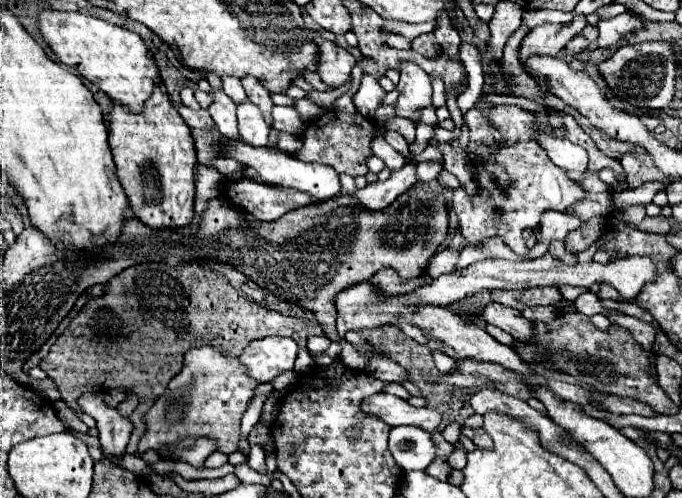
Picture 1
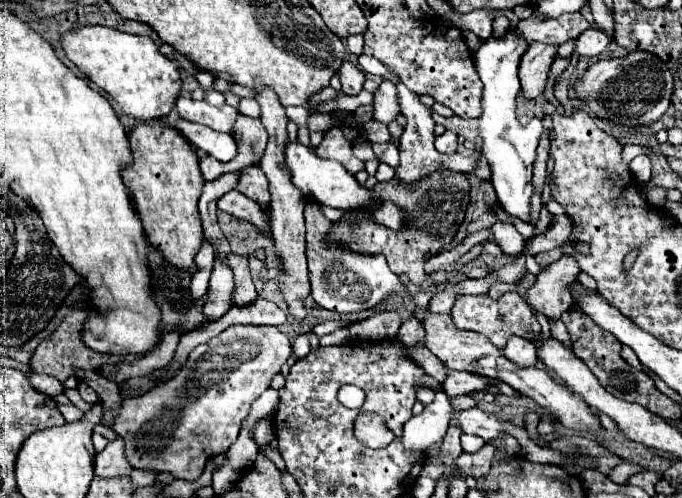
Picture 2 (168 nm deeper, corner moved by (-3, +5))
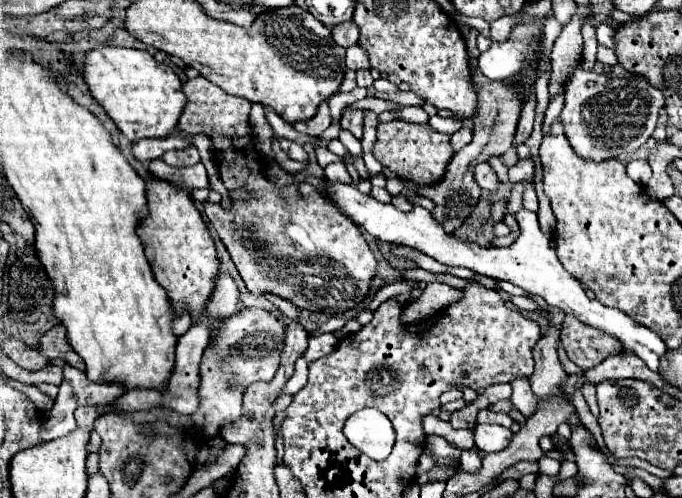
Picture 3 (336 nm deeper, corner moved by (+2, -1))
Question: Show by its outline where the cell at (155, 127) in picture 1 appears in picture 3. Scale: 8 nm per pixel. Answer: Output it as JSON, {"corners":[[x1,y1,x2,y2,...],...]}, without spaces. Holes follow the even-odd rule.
{"corners":[[153,178,147,184,147,200,149,216,137,230,147,252,147,260,153,268,155,280,165,288,171,306,175,308,175,316,187,312,193,322,199,322,207,300,213,296,215,278,219,272,219,258,213,238,201,214,193,206,189,190,179,190,169,182]]}

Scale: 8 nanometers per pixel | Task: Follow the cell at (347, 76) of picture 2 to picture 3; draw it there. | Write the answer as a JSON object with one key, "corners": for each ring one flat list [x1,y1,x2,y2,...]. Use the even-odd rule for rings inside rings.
{"corners":[[363,110,345,112,341,118,341,128,349,130,357,140,363,138]]}

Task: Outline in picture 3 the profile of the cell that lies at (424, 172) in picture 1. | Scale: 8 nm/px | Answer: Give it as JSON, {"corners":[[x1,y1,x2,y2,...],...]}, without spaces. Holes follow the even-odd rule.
{"corners":[[467,126,459,128,459,130,453,134,453,148,459,150,459,148,467,146,467,144,471,142,471,138,473,138,473,130,471,130,471,128,467,128]]}

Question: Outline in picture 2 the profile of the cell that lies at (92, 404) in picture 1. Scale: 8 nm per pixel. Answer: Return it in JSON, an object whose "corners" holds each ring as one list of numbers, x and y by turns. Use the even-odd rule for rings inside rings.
{"corners":[[116,436,108,442,108,446,96,454,96,474,104,478,112,476,128,476,132,472,132,466,128,458,124,458,124,440]]}

